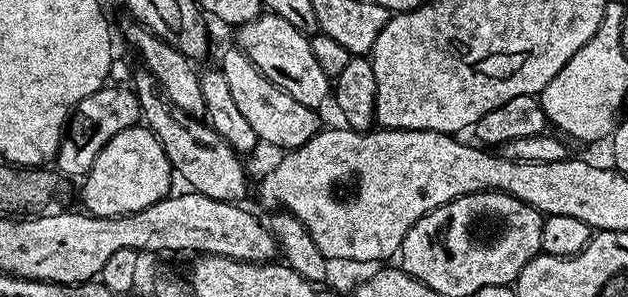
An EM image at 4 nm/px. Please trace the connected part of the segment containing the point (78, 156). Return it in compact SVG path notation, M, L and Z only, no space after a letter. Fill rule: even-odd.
M110 83L96 90L92 95L88 95L88 99L81 101L70 114L70 120L66 123L66 131L62 135L56 158L57 172L63 177L67 179L85 178L102 148L116 135L120 135L120 131L135 128L139 124L142 112L138 96L134 94L133 88L121 89L118 85L121 84Z

